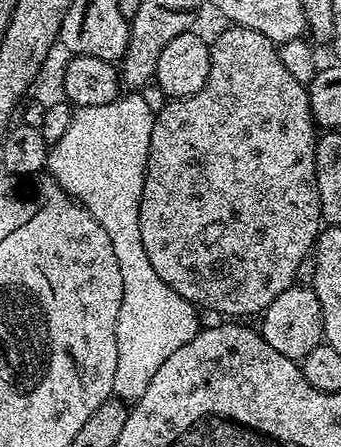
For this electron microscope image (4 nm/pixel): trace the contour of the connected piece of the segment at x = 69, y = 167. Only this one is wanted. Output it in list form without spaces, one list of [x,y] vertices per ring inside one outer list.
[[[120,97],[118,102],[110,106],[81,106],[72,113],[69,128],[65,128],[65,136],[57,140],[47,152],[46,173],[54,178],[64,192],[75,201],[87,207],[88,212],[97,219],[101,228],[109,232],[109,240],[113,244],[113,252],[117,252],[117,260],[121,268],[121,284],[123,285],[123,303],[117,316],[117,372],[113,372],[112,395],[120,400],[137,400],[149,388],[149,380],[157,376],[157,368],[181,348],[181,344],[189,344],[193,336],[199,333],[201,323],[195,313],[194,302],[187,302],[161,276],[157,276],[153,264],[149,264],[149,256],[145,256],[145,244],[141,244],[141,192],[145,184],[147,157],[149,156],[149,140],[153,132],[155,114],[153,106],[143,98]]]

